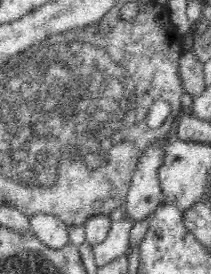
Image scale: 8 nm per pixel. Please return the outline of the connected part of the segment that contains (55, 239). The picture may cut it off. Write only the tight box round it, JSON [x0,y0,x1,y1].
[28,213,70,249]

